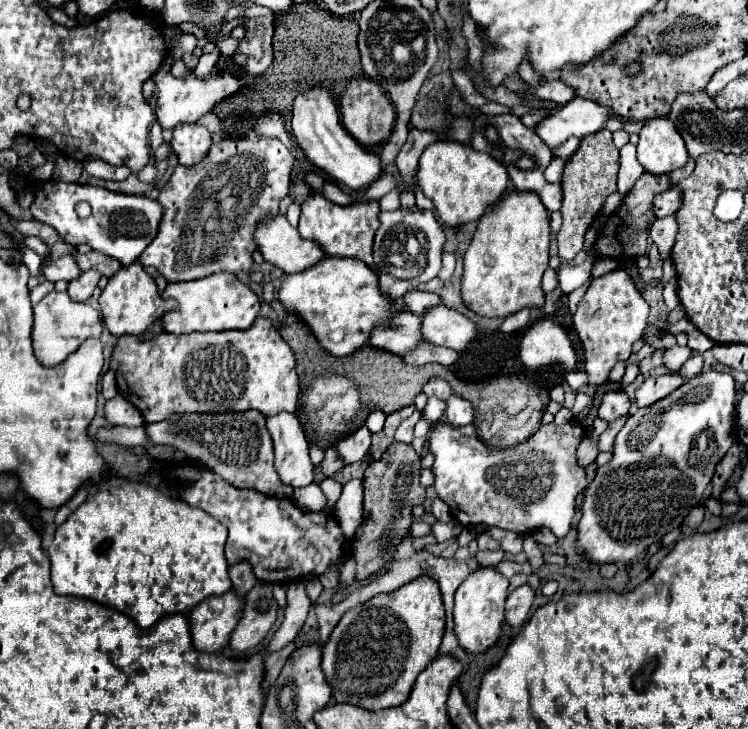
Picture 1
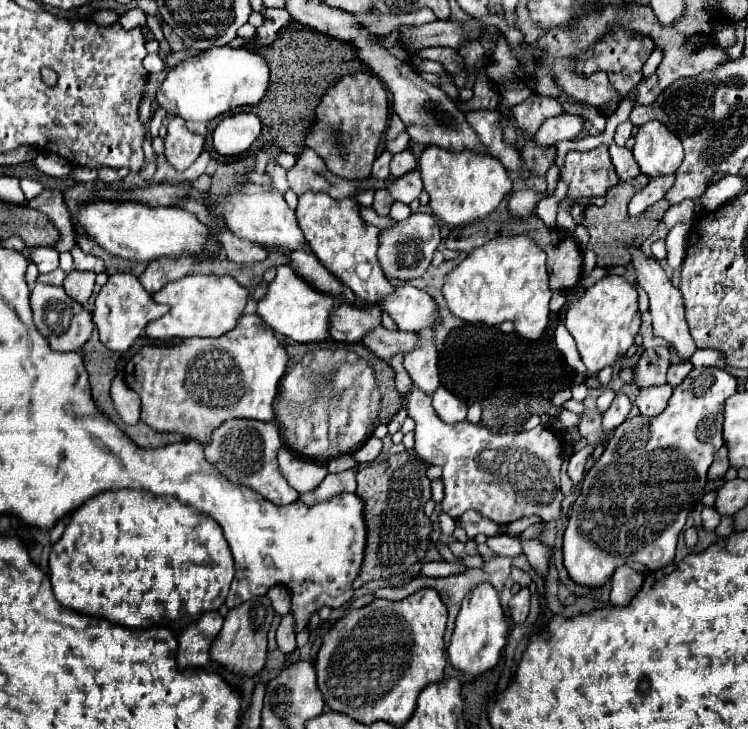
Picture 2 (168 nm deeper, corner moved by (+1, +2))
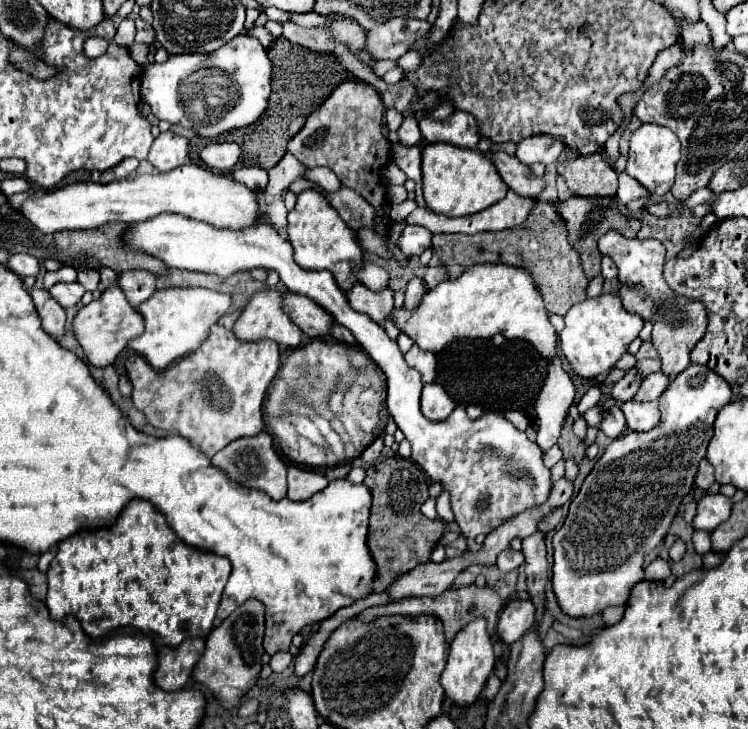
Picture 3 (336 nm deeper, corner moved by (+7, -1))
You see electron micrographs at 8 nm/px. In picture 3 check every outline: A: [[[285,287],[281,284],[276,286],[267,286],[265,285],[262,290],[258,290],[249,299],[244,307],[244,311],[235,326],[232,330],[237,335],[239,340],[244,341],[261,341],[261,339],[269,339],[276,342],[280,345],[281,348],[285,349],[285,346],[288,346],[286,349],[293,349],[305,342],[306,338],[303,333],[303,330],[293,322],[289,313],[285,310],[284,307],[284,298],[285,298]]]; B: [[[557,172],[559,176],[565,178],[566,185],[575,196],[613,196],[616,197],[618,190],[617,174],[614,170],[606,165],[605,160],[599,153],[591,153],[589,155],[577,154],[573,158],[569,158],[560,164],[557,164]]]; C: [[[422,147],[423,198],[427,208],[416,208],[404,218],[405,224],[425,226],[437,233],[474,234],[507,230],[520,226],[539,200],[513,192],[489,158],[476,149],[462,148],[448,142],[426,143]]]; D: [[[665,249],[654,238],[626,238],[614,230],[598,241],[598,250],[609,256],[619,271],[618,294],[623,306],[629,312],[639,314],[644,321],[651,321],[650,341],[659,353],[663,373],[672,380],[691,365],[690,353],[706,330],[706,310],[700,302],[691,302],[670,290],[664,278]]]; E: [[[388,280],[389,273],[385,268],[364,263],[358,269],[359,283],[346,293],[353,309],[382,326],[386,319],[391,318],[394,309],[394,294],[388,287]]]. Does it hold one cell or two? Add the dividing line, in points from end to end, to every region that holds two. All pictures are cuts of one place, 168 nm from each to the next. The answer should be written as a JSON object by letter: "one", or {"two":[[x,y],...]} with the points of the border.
{"A":"one","B":"one","C":{"two":[[509,189],[503,197],[477,213],[448,217],[441,213],[434,213],[427,208]]},"D":"one","E":{"two":[[359,283],[363,283],[375,291],[382,287],[387,287]]}}

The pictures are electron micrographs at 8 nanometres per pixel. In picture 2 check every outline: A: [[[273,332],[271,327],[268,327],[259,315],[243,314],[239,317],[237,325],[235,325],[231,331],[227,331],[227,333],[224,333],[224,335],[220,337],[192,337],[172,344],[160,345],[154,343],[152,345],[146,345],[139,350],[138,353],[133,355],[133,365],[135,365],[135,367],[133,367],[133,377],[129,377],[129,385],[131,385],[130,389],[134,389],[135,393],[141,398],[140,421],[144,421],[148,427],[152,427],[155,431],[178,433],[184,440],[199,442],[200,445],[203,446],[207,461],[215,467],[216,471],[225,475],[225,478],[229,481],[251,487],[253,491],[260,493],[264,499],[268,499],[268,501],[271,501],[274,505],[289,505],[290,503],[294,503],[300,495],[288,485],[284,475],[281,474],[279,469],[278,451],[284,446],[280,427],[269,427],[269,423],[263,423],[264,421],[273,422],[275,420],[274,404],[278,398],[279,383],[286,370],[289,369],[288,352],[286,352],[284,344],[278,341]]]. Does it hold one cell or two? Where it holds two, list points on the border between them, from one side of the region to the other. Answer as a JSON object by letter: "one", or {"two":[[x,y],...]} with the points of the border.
{"A":{"two":[[263,421],[246,418],[228,419],[211,434],[210,441],[203,446]]}}

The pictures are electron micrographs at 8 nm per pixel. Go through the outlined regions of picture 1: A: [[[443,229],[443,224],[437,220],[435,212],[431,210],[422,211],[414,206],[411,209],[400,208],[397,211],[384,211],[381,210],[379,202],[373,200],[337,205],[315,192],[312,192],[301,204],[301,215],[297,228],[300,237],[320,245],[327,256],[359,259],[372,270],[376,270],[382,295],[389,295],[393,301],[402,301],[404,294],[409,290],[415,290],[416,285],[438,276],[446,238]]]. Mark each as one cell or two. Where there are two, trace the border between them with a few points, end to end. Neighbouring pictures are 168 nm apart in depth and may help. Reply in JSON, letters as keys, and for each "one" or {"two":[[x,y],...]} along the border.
{"A":{"two":[[381,210],[378,215],[380,224],[375,231],[372,242],[372,259],[376,269]]}}

